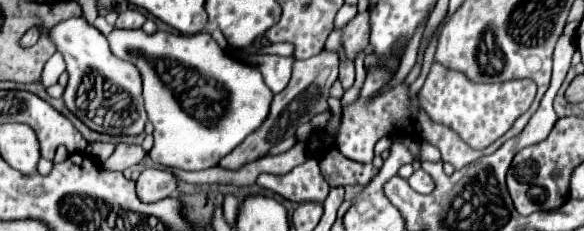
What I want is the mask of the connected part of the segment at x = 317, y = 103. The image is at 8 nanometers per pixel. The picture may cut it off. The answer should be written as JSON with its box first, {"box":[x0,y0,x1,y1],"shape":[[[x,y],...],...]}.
{"box":[220,49,340,169],"shape":[[[322,49],[318,55],[314,55],[310,59],[294,61],[292,79],[290,79],[288,87],[282,93],[274,95],[274,101],[272,101],[272,107],[270,107],[270,115],[266,117],[266,121],[252,135],[248,135],[244,139],[244,143],[240,143],[240,147],[236,147],[230,155],[226,155],[220,161],[220,167],[238,169],[248,161],[260,159],[262,155],[268,153],[270,147],[274,147],[276,143],[292,137],[300,125],[310,123],[310,119],[314,115],[326,111],[328,109],[328,103],[326,103],[328,91],[330,91],[332,83],[338,79],[338,63],[340,63],[338,53],[336,51],[328,51],[328,49]]]}

